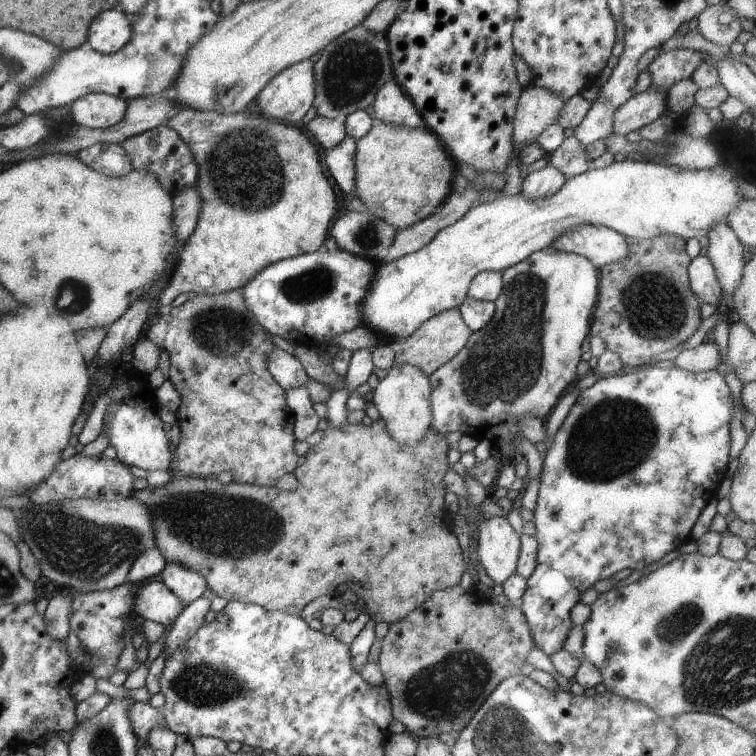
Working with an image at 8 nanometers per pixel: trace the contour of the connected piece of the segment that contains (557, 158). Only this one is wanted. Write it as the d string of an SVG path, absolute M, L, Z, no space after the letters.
M574 137L564 138L554 152L545 155L548 165L559 170L566 178L586 172L591 167L591 162L586 158L584 146Z

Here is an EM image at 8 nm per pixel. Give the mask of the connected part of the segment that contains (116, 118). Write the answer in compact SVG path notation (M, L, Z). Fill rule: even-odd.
M88 93L67 106L72 124L89 129L107 129L120 122L126 101L106 93Z

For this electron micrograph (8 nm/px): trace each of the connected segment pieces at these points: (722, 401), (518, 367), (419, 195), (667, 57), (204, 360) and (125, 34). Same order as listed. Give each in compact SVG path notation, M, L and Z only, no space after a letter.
M653 364L639 368L627 374L615 374L605 378L599 378L592 386L583 389L571 406L565 420L542 458L542 470L539 479L539 491L535 510L533 510L533 522L535 524L534 540L537 542L536 566L533 573L526 579L526 588L520 599L520 610L527 620L533 646L541 650L547 657L557 653L564 644L569 634L569 611L579 600L579 595L585 589L600 579L607 579L614 573L622 570L639 571L643 564L657 562L664 555L677 549L682 544L689 542L690 531L695 524L701 509L706 503L715 498L716 489L725 478L726 465L728 464L728 450L730 438L728 425L733 410L733 398L724 376L717 374L715 369L689 373L682 369L657 368Z
M551 247L533 252L524 260L517 262L511 267L505 268L505 270L501 272L501 293L495 298L495 301L493 301L494 314L491 321L484 328L471 333L463 349L459 350L451 360L439 366L437 370L431 372L431 375L428 376L430 385L430 428L443 436L457 431L461 432L461 435L473 437L476 441L485 439L495 447L499 438L501 438L502 441L510 442L518 436L520 419L531 416L542 419L544 416L547 416L549 411L558 404L560 400L559 396L563 394L563 390L565 390L569 384L573 384L573 380L576 379L576 365L580 361L580 355L582 354L580 346L585 336L590 336L588 329L590 328L592 313L594 312L597 299L598 272L599 270L595 269L589 260L572 253L563 253L554 250Z
M376 122L367 134L356 142L352 195L365 205L367 213L375 219L395 230L405 229L430 216L451 192L451 180L456 172L454 163L427 127L403 127Z
M686 49L661 50L651 60L646 70L651 75L651 86L659 91L669 91L675 82L691 77L693 70L702 62L705 53Z
M226 291L213 295L196 294L191 300L185 300L177 308L169 309L167 314L158 315L150 321L143 335L149 340L158 342L159 348L164 349L169 358L168 378L167 380L179 394L181 406L176 414L176 422L179 427L179 444L175 446L175 456L171 456L168 464L169 471L176 470L183 472L187 476L195 477L216 477L220 472L230 471L232 481L237 483L248 483L258 485L259 487L272 487L277 478L290 474L296 468L297 456L294 454L293 435L293 414L287 407L284 390L281 389L275 380L266 370L266 357L275 346L269 341L267 332L263 332L256 324L254 317L246 310L245 304L238 291Z
M119 7L101 11L87 29L85 46L101 54L119 50L131 38L131 18Z

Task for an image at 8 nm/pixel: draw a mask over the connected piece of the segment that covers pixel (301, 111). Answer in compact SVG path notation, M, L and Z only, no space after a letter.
M301 59L275 74L267 80L267 84L256 95L253 108L259 110L263 116L283 120L289 124L295 124L302 120L307 110L311 108L315 97L315 77L313 74L313 62L309 59Z

